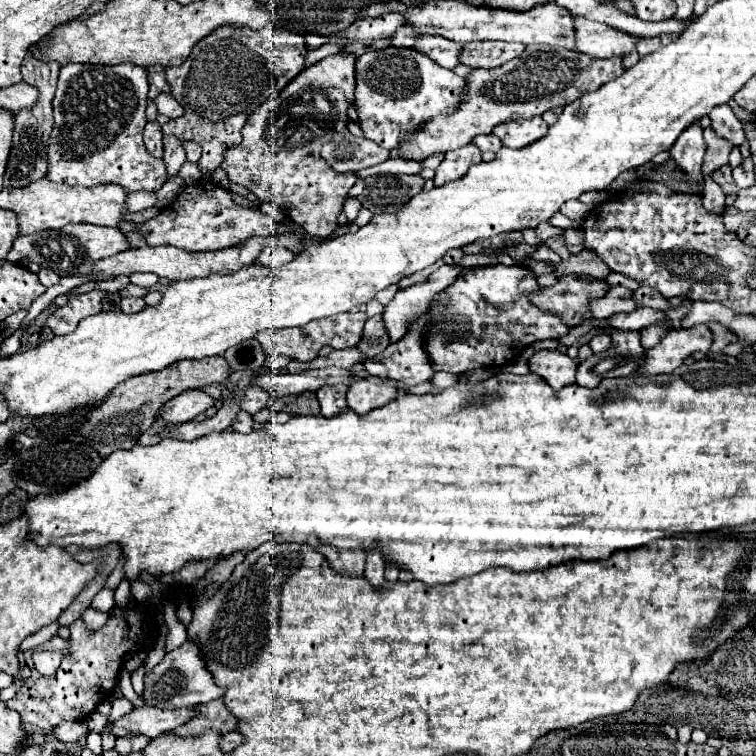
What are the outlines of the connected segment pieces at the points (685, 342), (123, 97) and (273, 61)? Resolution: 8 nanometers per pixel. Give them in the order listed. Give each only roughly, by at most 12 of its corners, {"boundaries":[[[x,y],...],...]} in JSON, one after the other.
{"boundaries":[[[707,325],[671,329],[645,351],[641,375],[677,369],[695,351],[707,353],[713,333]],[[147,69],[59,71],[47,179],[159,191]],[[217,27],[165,69],[203,147],[201,175],[247,115],[303,69],[302,35]]]}

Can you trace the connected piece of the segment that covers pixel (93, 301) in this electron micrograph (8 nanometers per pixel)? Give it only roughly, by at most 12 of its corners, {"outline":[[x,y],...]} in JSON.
{"outline":[[105,291],[71,295],[47,317],[55,335],[73,333],[83,317],[99,313]]}

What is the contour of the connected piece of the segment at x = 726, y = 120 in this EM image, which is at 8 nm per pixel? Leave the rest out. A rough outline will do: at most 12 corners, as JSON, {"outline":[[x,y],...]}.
{"outline":[[729,105],[711,111],[711,127],[733,147],[745,141],[743,123]]}

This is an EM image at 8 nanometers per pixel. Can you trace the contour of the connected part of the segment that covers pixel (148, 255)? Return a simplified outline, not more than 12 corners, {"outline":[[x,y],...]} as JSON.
{"outline":[[293,231],[243,247],[187,253],[127,249],[95,261],[95,275],[155,273],[171,281],[229,275],[267,245],[299,247]]}

